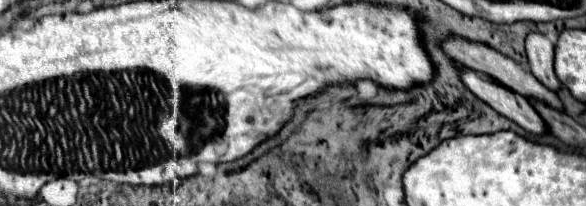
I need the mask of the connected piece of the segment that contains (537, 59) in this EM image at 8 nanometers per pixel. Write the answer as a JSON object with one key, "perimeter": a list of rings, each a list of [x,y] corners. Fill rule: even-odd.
{"perimeter":[[[529,34],[525,48],[527,48],[531,74],[549,90],[559,92],[563,86],[553,70],[553,54],[555,54],[553,44],[543,34]]]}

